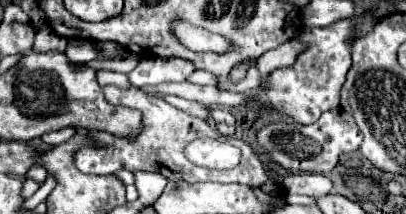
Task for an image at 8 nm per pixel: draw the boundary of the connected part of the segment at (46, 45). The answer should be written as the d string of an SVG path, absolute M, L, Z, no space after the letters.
M44 28L44 30L38 30L36 32L36 42L34 42L34 50L62 50L64 52L64 46L66 46L66 38L62 36L56 36L50 28Z

